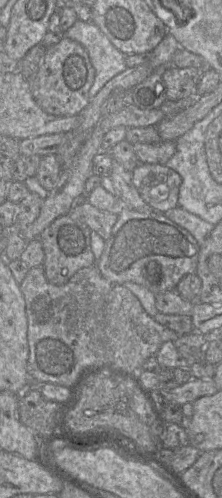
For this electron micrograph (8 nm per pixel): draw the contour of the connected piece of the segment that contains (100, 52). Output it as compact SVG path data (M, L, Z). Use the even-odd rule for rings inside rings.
M78 19L65 32L65 36L86 49L94 68L95 78L89 90L90 100L109 80L127 69L126 55L120 52L92 21Z

